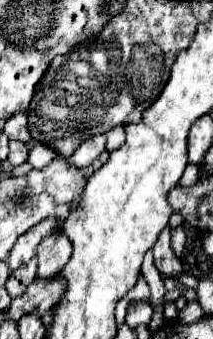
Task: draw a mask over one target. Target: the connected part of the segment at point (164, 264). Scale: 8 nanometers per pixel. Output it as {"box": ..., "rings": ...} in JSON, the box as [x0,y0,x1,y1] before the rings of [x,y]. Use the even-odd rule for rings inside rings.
{"box":[153,226,183,278],"rings":[[[169,226],[159,234],[157,244],[153,246],[153,258],[155,258],[153,260],[155,268],[159,270],[163,278],[173,278],[183,272],[181,260],[171,250],[171,228]]]}

